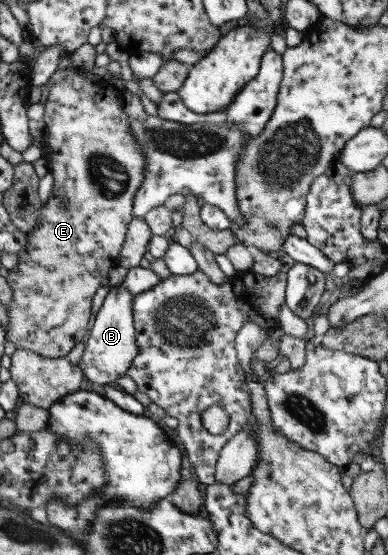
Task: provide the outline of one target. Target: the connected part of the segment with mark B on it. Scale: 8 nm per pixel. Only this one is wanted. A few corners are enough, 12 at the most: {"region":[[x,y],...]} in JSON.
{"region":[[111,287],[84,340],[84,377],[113,384],[138,348],[132,297]]}

